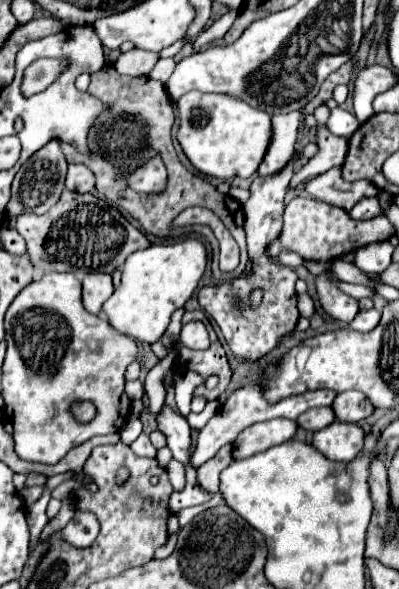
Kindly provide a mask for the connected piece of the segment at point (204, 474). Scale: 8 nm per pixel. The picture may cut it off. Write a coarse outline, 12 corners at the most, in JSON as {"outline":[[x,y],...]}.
{"outline":[[233,442],[197,468],[205,490],[219,490],[219,474],[233,462]]}

